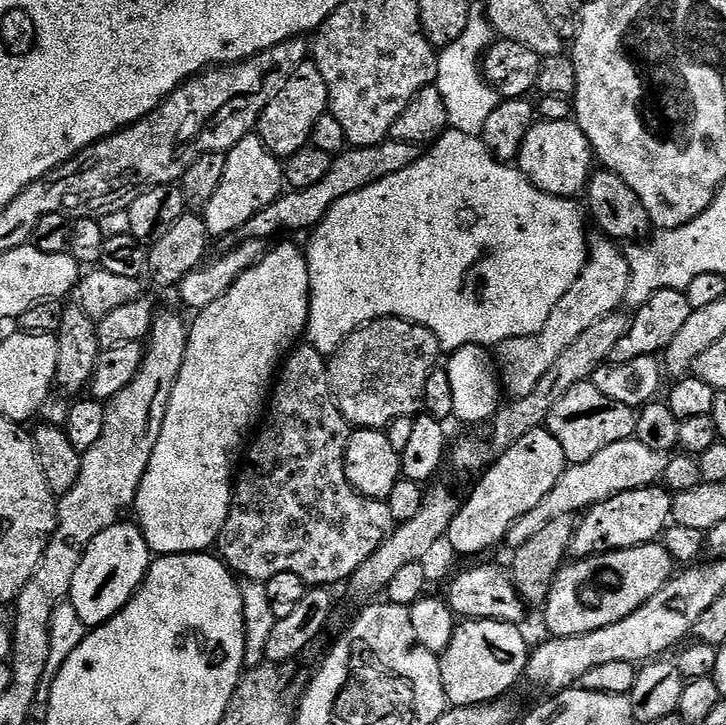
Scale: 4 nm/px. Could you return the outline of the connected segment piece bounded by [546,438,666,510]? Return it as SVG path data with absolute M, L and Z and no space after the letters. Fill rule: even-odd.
M635 438L614 442L598 450L598 454L594 454L586 462L565 467L556 488L549 493L547 503L556 504L564 499L568 500L572 508L587 510L608 496L655 485L664 475L665 461L665 453L652 452L650 446L642 446L642 442Z

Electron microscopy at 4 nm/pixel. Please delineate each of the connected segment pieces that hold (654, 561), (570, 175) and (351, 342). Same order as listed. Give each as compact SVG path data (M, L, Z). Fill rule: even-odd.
M660 542L569 559L556 569L542 601L547 635L552 638L577 636L620 620L653 596L673 574L672 555Z
M541 119L522 142L518 157L520 173L538 190L551 196L576 198L587 189L594 173L594 153L586 134L576 125L575 119L548 121Z
M392 317L372 320L354 334L348 335L334 355L329 357L328 391L336 404L336 409L351 427L385 429L397 417L413 417L421 409L425 380L437 363L436 356L441 355L441 352L440 343L425 327Z

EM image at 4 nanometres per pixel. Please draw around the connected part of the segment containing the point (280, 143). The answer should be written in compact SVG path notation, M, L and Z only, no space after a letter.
M305 62L286 78L286 86L270 98L270 102L262 110L258 125L260 140L276 155L287 158L310 144L314 122L328 112L328 87L322 78L322 70L311 62Z

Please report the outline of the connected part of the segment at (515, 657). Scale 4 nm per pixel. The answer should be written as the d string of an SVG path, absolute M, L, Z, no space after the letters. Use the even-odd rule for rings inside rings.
M465 619L455 625L449 644L438 656L440 682L449 705L461 708L471 704L486 704L505 695L504 690L519 673L523 673L528 661L530 644L524 641L520 630L517 625L507 624L501 620Z

